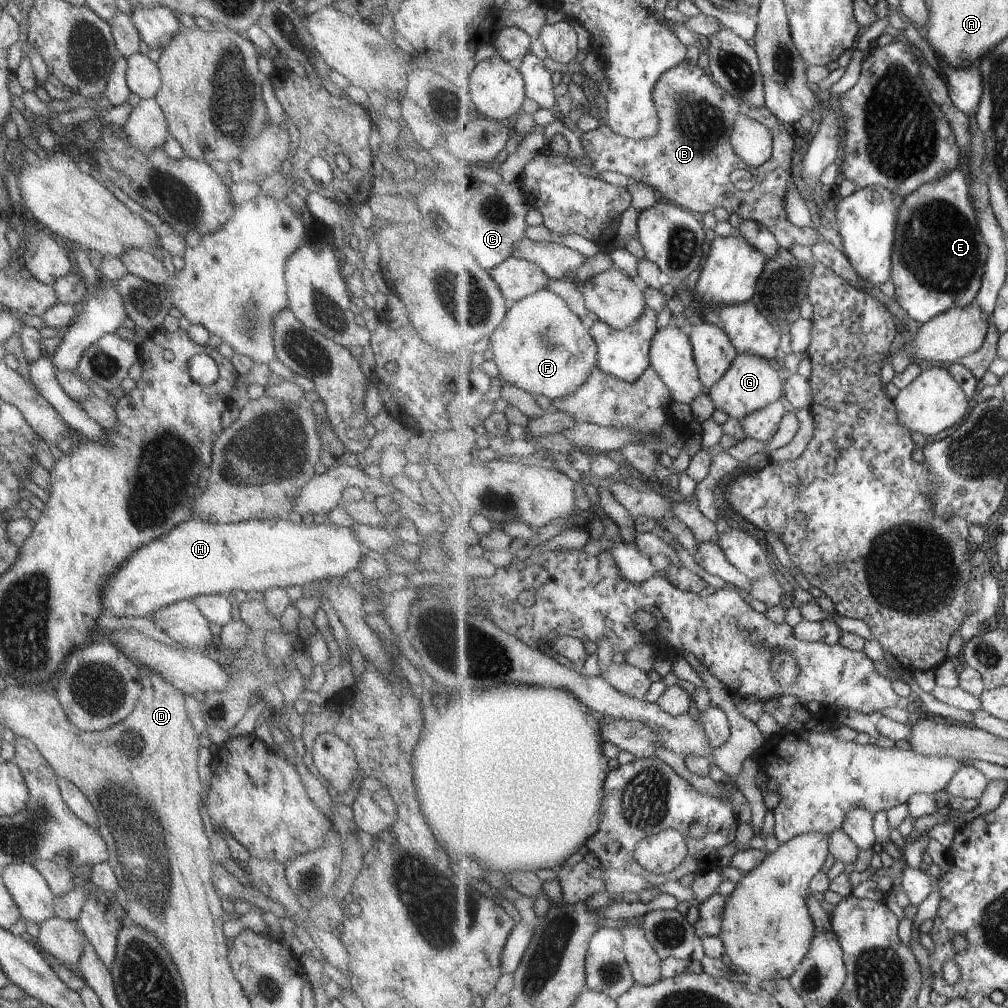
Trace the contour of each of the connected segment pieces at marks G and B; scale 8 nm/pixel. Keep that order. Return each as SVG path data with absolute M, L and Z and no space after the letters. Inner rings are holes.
M745 352L737 356L726 376L723 376L723 379L719 380L719 383L710 389L708 394L713 398L716 408L723 410L729 419L737 418L741 422L743 418L778 402L783 392L785 392L785 380L773 368L773 364L761 356Z
M683 62L661 76L654 91L654 98L659 118L661 118L659 136L655 136L651 140L635 141L613 132L605 123L597 130L583 133L580 136L585 156L591 162L591 168L597 172L614 171L626 175L632 182L643 182L653 188L662 200L677 204L700 215L722 207L729 214L736 214L741 219L765 224L771 233L777 236L779 245L785 250L795 244L810 248L824 240L823 234L819 230L815 230L815 223L813 226L799 228L799 226L791 224L791 220L787 218L785 196L787 196L787 190L793 186L794 174L791 170L793 156L791 154L795 150L795 138L767 108L751 108L749 104L735 100L729 92L725 92L721 86L715 84L714 78L709 73L705 74L697 64L689 64L689 62ZM739 114L745 114L749 118L761 121L772 130L773 157L762 166L749 166L735 154L735 150L731 146L729 128L733 128L733 122Z

